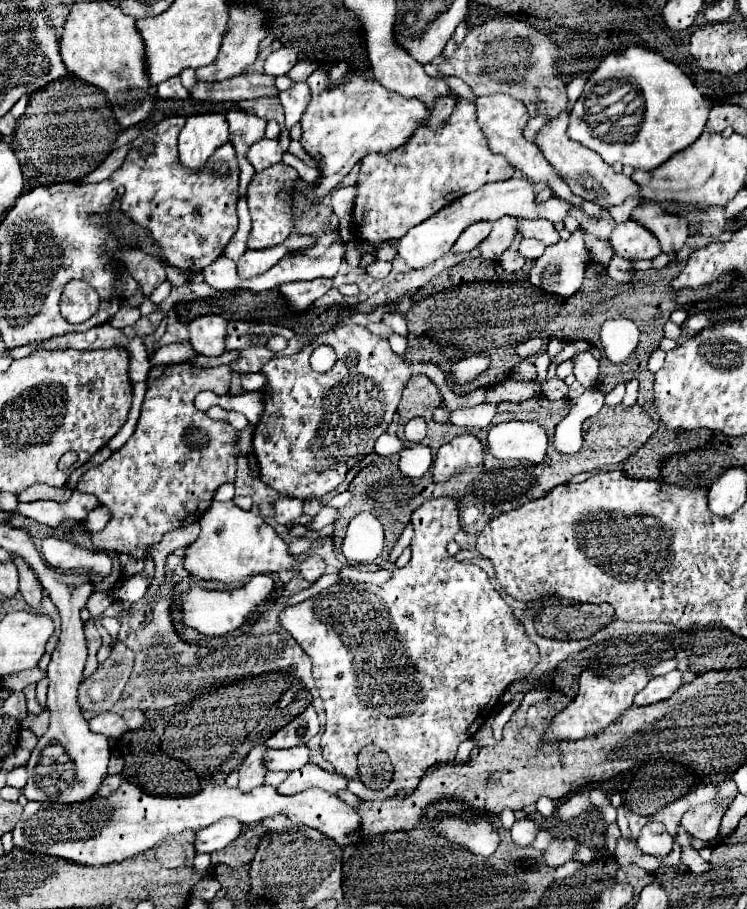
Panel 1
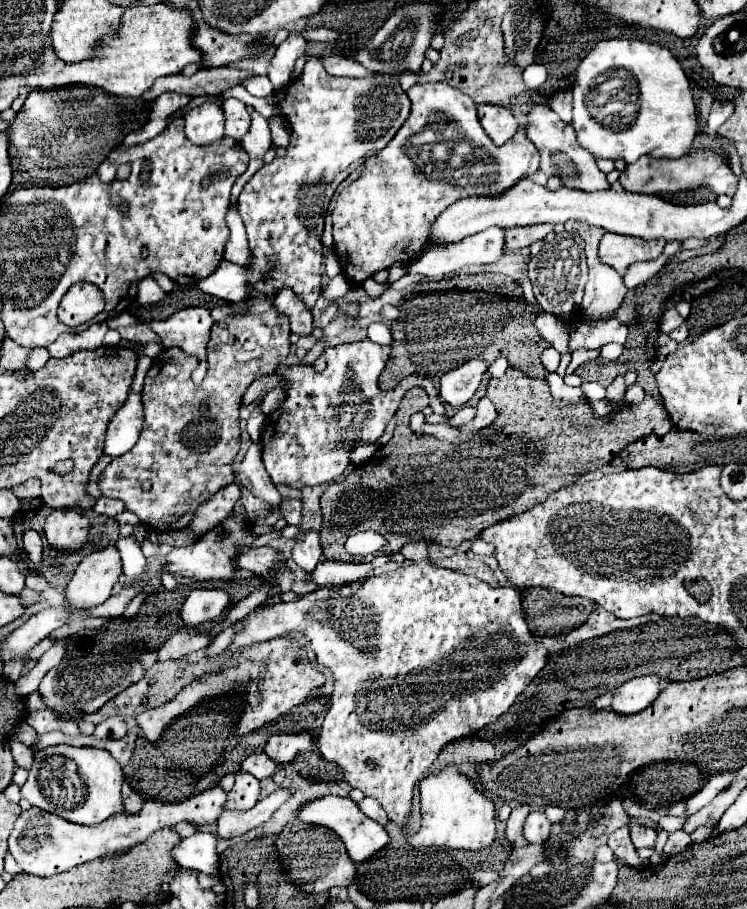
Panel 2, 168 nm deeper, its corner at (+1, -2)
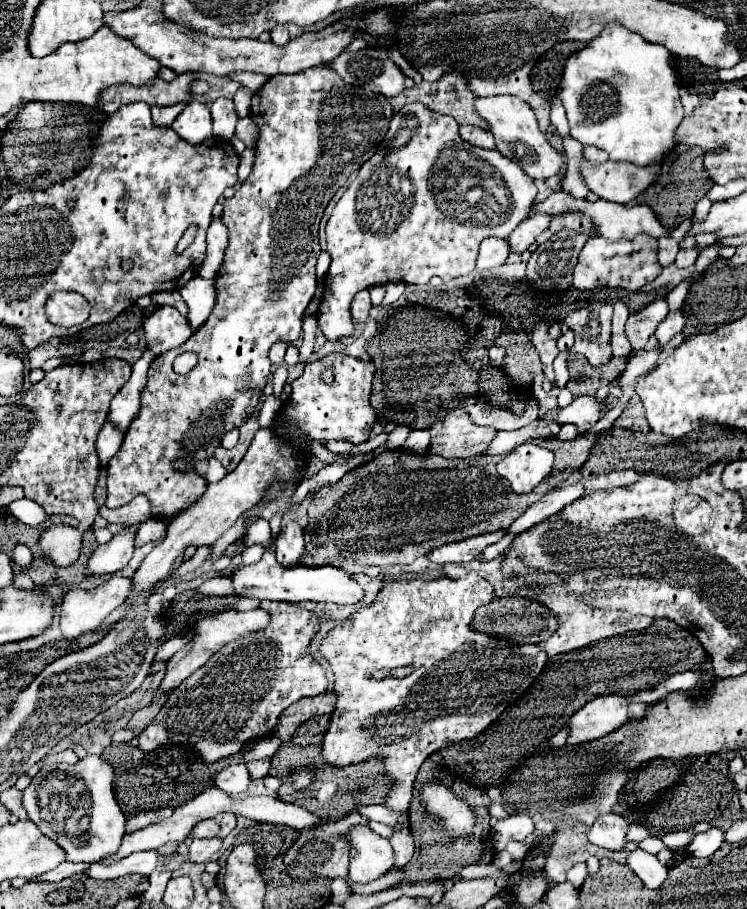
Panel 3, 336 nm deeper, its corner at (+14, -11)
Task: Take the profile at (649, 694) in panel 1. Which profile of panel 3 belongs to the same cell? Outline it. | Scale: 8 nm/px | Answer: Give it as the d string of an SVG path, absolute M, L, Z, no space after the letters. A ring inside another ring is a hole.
M621 694L597 696L595 700L587 702L571 716L567 724L567 746L579 746L591 740L599 740L609 732L621 728L627 722L627 708L629 702Z

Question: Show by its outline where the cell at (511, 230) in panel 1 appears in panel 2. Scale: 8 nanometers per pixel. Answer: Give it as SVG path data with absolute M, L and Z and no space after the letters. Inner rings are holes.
M544 223L544 225L532 225L532 227L510 227L504 229L504 251L518 251L524 247L530 247L534 241L544 239L554 227Z

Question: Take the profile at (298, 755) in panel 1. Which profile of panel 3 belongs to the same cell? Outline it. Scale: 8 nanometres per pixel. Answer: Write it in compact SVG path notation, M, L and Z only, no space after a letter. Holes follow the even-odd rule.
M231 764L213 776L213 784L231 796L237 796L247 790L247 786L251 784L251 778L247 774L245 764Z

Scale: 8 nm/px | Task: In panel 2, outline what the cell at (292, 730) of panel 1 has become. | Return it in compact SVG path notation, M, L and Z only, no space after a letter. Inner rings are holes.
M308 731L292 733L292 735L272 735L264 747L264 753L272 757L276 763L288 763L298 753L308 751L312 747L312 735Z

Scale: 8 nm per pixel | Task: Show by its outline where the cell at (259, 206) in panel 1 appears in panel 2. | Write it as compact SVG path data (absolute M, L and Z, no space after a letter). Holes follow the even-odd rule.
M308 55L308 61L304 65L304 73L296 79L296 81L290 81L286 85L286 91L278 91L276 93L276 101L280 103L280 111L286 115L288 123L290 123L290 147L286 149L286 157L278 157L274 161L270 161L266 167L262 167L262 171L256 171L250 181L244 185L242 193L240 193L240 199L238 199L238 211L242 215L242 221L246 225L246 233L248 233L248 243L250 243L250 249L252 249L252 263L248 267L250 271L250 311L246 315L232 315L232 317L226 317L222 321L216 321L214 327L212 327L212 337L210 337L210 343L208 343L208 373L206 373L206 379L204 383L200 385L194 385L190 375L192 371L198 367L198 357L192 357L192 355L186 355L182 353L178 347L174 349L164 349L152 363L146 379L144 379L144 391L142 391L142 403L144 403L144 427L142 427L142 433L140 433L140 439L138 443L128 451L124 453L122 457L116 457L112 459L112 463L102 471L100 479L98 479L98 487L102 491L104 497L112 497L112 499L120 499L124 501L124 507L132 513L136 513L140 517L140 523L148 529L154 529L154 531L178 531L178 529L184 529L190 525L196 509L206 501L210 499L216 491L220 491L222 487L234 483L234 459L240 451L240 429L238 429L238 409L240 409L240 401L242 401L242 395L244 391L248 389L248 385L260 377L260 375L266 375L266 373L274 373L274 367L278 367L278 363L282 363L288 353L290 353L290 323L288 323L288 317L286 315L280 315L274 307L272 307L272 297L276 295L278 289L282 287L290 287L294 289L306 303L308 309L314 307L314 301L318 299L318 293L320 293L320 273L322 273L322 245L320 245L320 235L322 235L322 229L324 229L324 215L326 215L326 209L328 209L328 203L330 203L330 197L332 193L336 191L336 187L356 169L364 163L364 159L368 157L368 153L378 153L382 151L390 139L396 135L396 131L402 127L402 123L408 119L410 115L410 99L406 97L406 93L402 91L402 87L388 75L378 75L378 77L366 77L366 79L352 79L352 77L334 77L334 75L328 75L326 69L322 67L322 61L320 57L316 55ZM206 401L208 403L208 411L200 411L200 403ZM144 481L150 481L152 487L148 491L142 489L142 483Z

